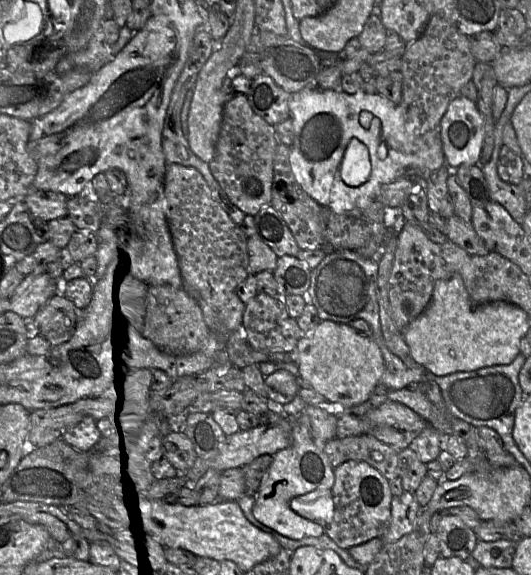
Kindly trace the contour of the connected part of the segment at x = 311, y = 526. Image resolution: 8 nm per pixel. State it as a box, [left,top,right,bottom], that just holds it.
[253,414,334,539]

